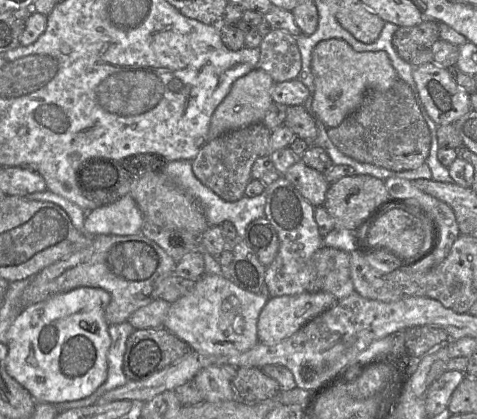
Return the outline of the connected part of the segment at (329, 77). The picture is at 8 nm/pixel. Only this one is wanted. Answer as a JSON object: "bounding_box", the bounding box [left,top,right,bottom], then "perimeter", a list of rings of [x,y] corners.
{"bounding_box":[311,38,400,128],"perimeter":[[[338,38],[317,43],[312,51],[311,71],[314,77],[312,108],[327,128],[337,127],[355,112],[368,90],[387,91],[400,79],[385,51],[357,52]]]}

